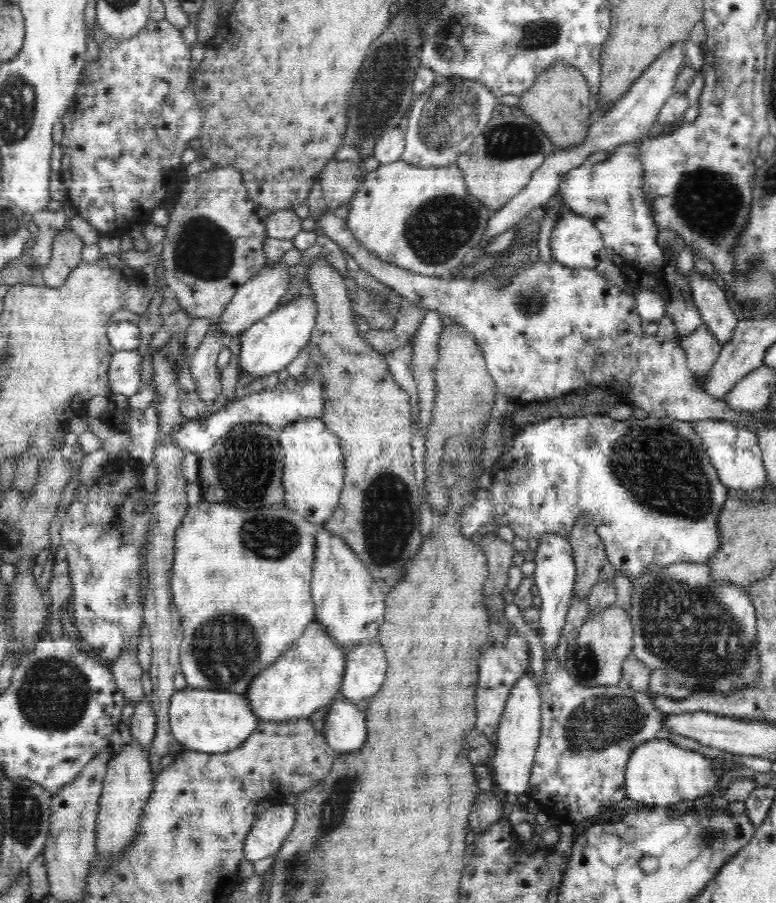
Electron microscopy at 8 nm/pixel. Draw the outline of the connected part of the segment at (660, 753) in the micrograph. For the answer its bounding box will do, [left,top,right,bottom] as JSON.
[626,739,718,807]

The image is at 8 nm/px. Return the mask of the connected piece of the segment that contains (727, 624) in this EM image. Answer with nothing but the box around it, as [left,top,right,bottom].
[632,562,759,694]

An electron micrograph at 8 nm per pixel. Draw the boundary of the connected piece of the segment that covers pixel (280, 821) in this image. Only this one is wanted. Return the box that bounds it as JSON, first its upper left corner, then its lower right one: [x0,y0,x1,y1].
[244,805,297,862]

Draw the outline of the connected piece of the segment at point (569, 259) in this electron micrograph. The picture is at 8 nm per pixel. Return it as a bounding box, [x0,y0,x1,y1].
[551,211,606,269]

